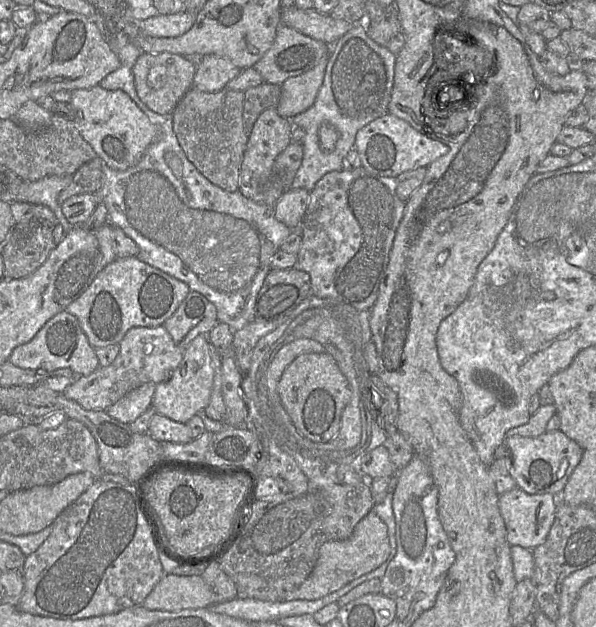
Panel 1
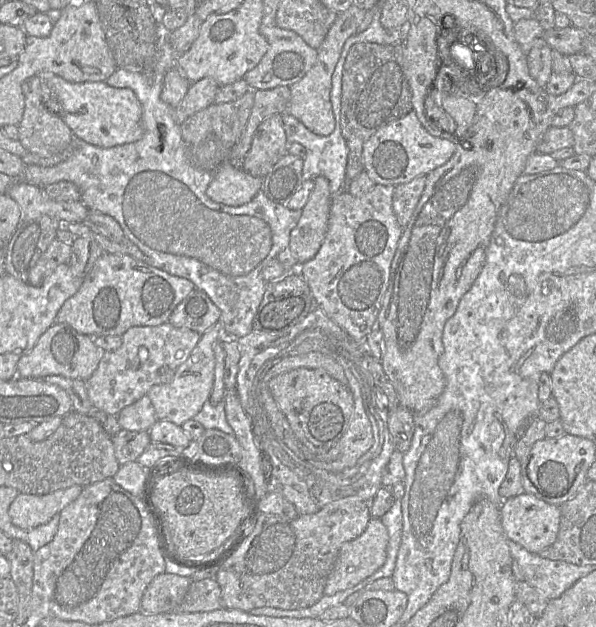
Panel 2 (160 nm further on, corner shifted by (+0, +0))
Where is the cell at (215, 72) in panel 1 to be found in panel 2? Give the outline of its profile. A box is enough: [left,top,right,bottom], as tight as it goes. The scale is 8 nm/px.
[175,77,218,124]

